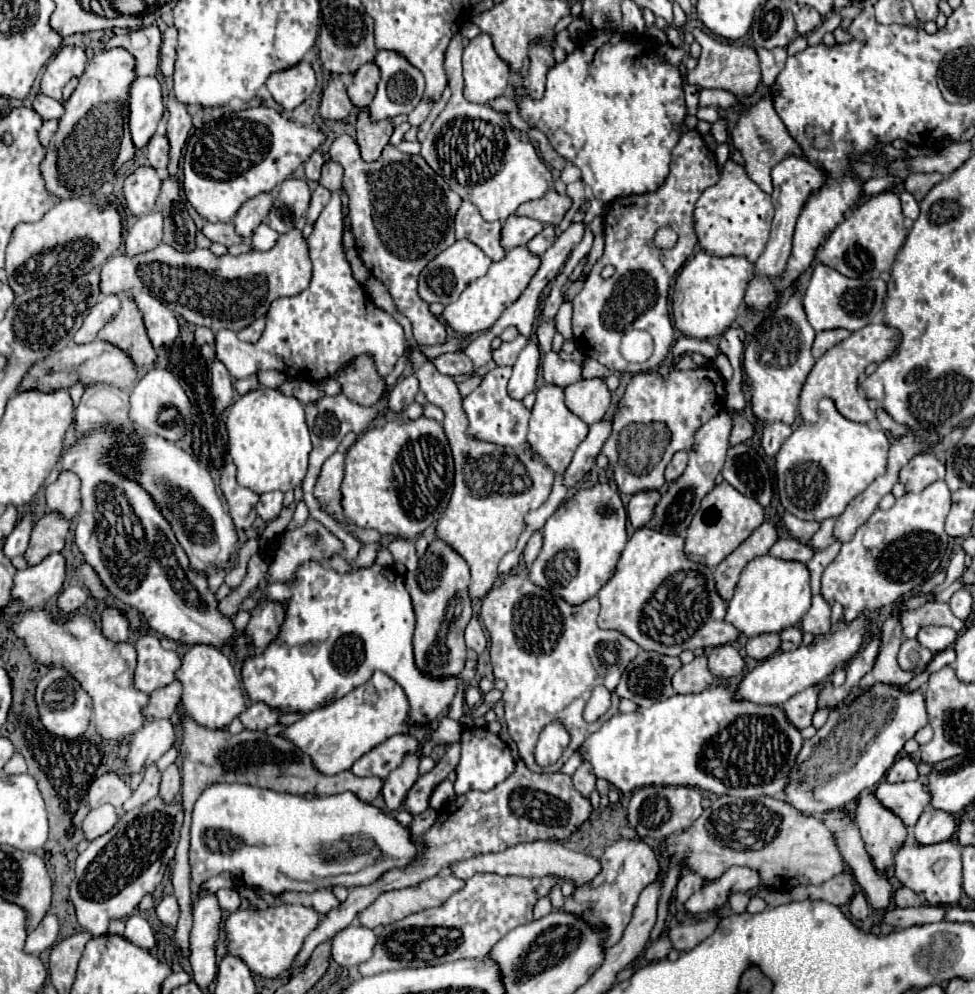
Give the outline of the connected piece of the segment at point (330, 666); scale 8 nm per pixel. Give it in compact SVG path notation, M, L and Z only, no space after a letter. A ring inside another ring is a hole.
M318 561L302 563L294 581L290 583L266 583L248 593L240 609L254 611L262 601L280 603L284 607L284 621L280 625L278 637L258 655L242 663L242 681L250 701L266 703L272 709L282 713L308 713L320 707L330 705L332 701L344 697L354 687L364 685L374 671L384 671L390 675L406 693L410 703L410 713L406 717L408 725L432 725L438 721L438 715L452 703L460 677L432 679L418 671L412 653L412 635L414 635L414 611L410 595L404 587L404 577L394 569L372 565L370 569L358 569L352 573L338 573L334 569L324 569Z

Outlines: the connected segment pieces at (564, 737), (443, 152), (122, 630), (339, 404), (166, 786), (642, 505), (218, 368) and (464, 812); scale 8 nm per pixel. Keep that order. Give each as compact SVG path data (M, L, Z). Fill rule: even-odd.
M558 721L550 723L538 737L538 745L534 751L538 765L544 767L544 765L556 763L560 759L562 751L568 747L568 743L570 743L568 731Z
M456 33L446 49L444 69L452 97L422 141L420 155L452 191L456 191L464 201L474 203L486 221L506 221L522 203L540 199L550 189L552 173L538 157L534 145L530 141L522 141L500 113L496 113L490 105L474 105L464 99L462 41L464 37Z
M106 607L102 613L102 635L108 641L128 641L130 639L130 627L124 617L124 613L116 607Z
M338 393L338 395L324 395L324 397L320 397L318 401L304 405L304 411L306 411L306 425L308 425L308 429L310 429L310 437L312 437L312 445L314 445L314 451L312 451L312 455L310 455L310 469L308 469L308 475L306 475L304 485L302 485L302 489L304 489L304 503L306 503L308 511L310 511L310 517L316 519L318 523L322 523L330 533L334 533L334 537L338 537L338 539L344 543L342 555L344 555L348 561L352 561L352 559L358 555L360 543L358 543L354 537L350 537L342 527L338 527L324 511L318 509L320 505L318 505L318 501L314 499L312 489L314 489L314 481L316 481L316 477L318 477L320 465L338 449L338 445L340 445L340 441L344 439L344 435L350 433L350 431L354 431L354 433L358 433L358 435L364 433L364 431L368 431L370 425L378 419L380 411L378 411L376 407L358 405L358 403L350 401L350 399L348 399L346 395L342 395L342 393Z
M170 765L170 767L162 773L162 781L160 781L160 793L158 793L158 795L162 797L162 801L170 803L170 801L178 799L180 783L182 783L182 779L180 779L178 767L176 767L176 765Z
M640 491L636 493L628 503L628 519L634 529L646 527L652 521L654 505L658 503L660 493L658 491Z
M218 359L212 365L212 395L214 395L214 407L218 413L224 413L236 397L236 391L232 387L232 377L228 375L226 367Z
M522 759L516 761L514 773L502 781L502 785L496 785L490 791L470 791L454 801L446 803L438 811L436 823L418 839L422 851L410 865L402 869L390 869L386 871L378 881L354 887L348 891L348 899L342 901L336 909L322 915L318 927L306 937L302 943L302 949L298 957L294 959L294 969L304 967L312 955L312 951L332 939L336 933L340 933L344 927L356 921L358 913L366 909L378 895L402 889L410 885L418 885L424 879L430 879L442 871L446 871L452 863L474 857L478 853L492 853L502 851L510 845L524 843L524 841L536 841L536 839L550 839L550 841L562 841L568 839L592 813L592 805L588 799L584 799L572 785L568 775L562 773L534 773L526 769L526 763Z

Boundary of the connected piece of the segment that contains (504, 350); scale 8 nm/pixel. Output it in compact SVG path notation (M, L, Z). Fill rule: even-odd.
M518 335L510 343L502 343L502 347L494 351L494 363L496 365L514 365L518 353L526 347L526 343L528 343L528 337L522 337L522 335Z

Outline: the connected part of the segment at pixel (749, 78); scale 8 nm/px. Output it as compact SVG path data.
M694 29L692 35L694 35L694 41L700 43L702 55L698 59L698 65L692 71L686 73L686 81L690 85L724 89L724 91L730 91L734 95L750 95L750 93L754 93L756 85L760 83L760 65L758 65L756 49L720 43L714 37L706 35L702 29Z

